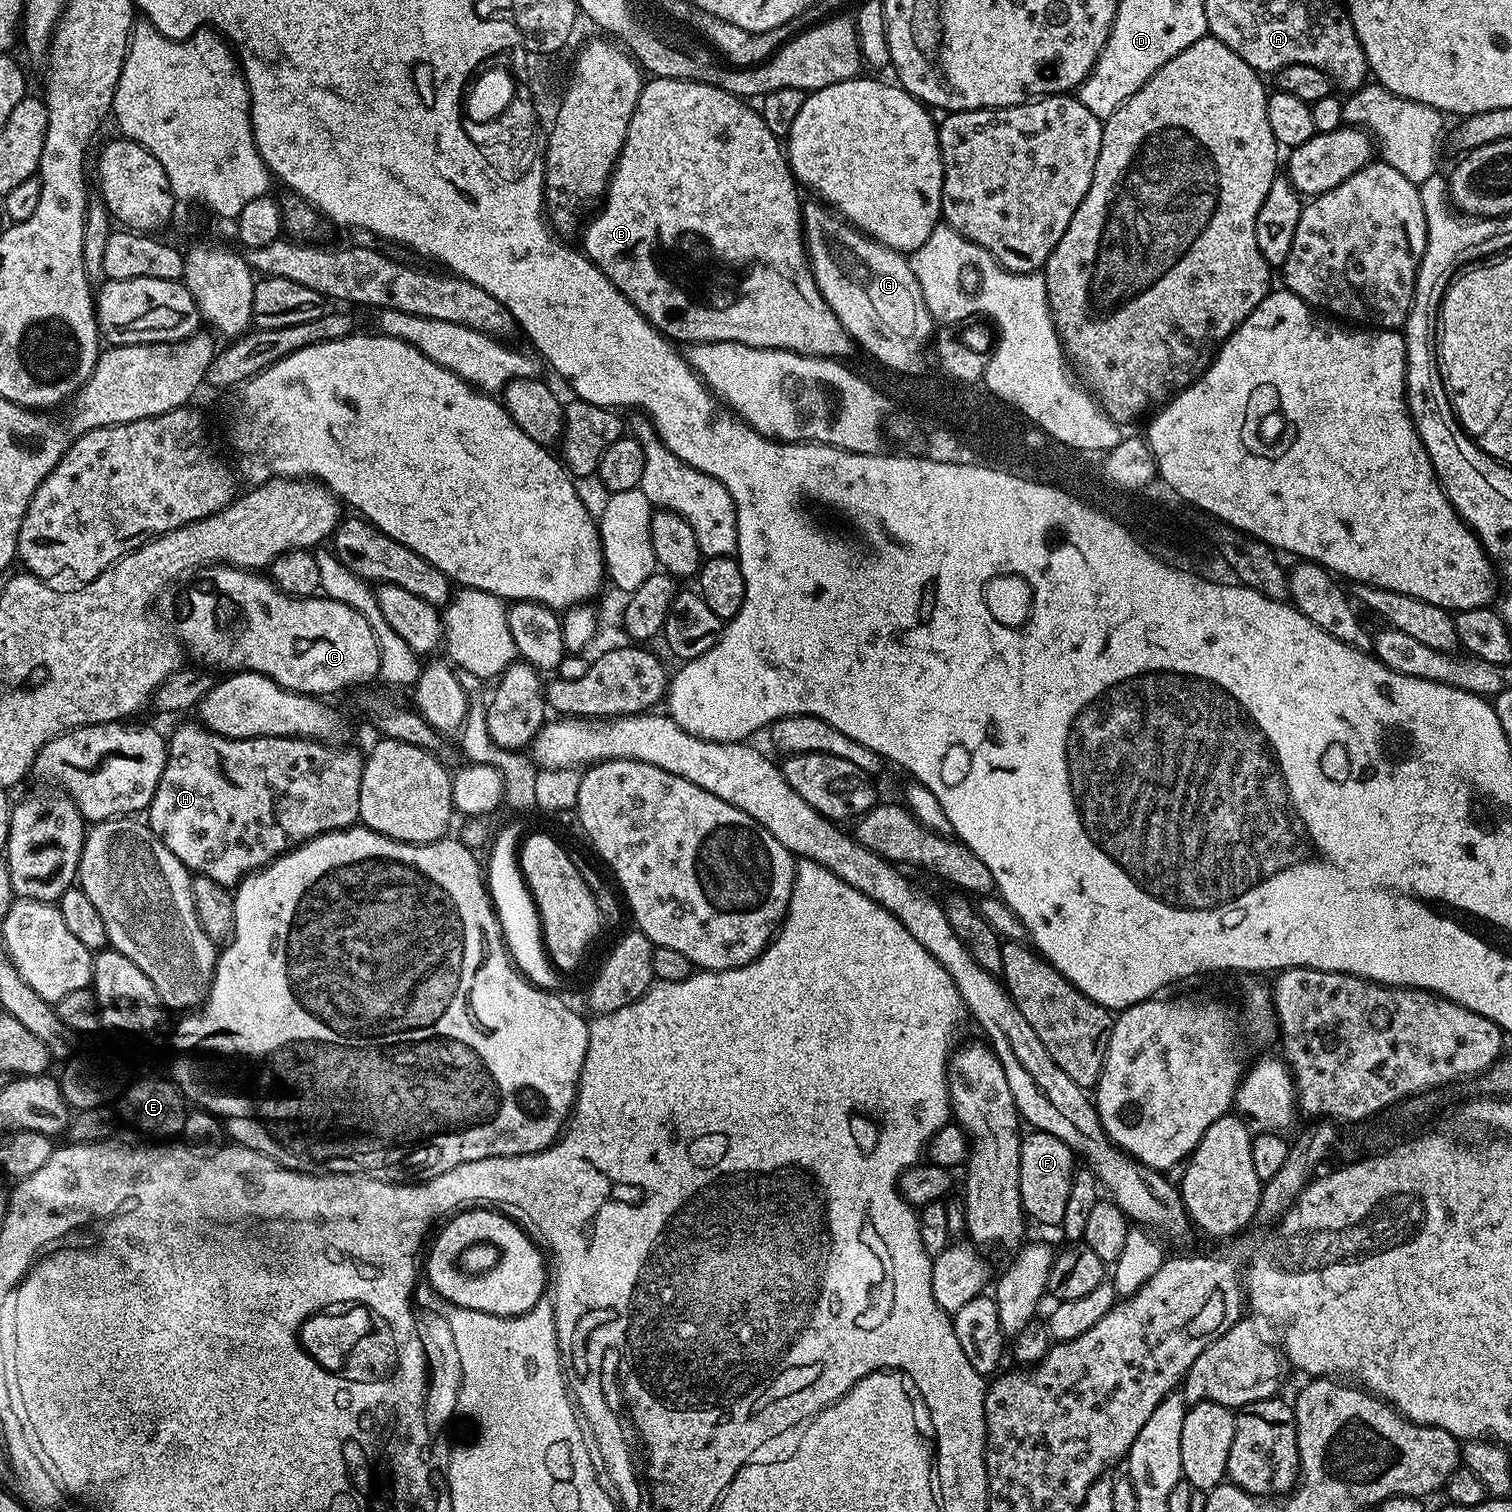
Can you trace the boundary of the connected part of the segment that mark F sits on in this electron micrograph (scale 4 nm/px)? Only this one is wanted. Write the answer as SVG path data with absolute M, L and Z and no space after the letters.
M1029 1131L1020 1141L1020 1205L1024 1207L1024 1215L1029 1221L1037 1220L1040 1224L1063 1225L1066 1214L1066 1197L1070 1195L1070 1182L1074 1171L1074 1153L1062 1138L1054 1138L1054 1134Z

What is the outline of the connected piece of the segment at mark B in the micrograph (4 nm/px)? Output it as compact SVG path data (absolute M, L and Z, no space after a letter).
M658 77L649 79L645 83L644 89L640 91L638 98L638 106L634 110L634 118L630 118L630 126L628 127L628 137L624 143L624 149L620 151L620 161L616 163L616 171L612 174L612 179L608 182L608 191L603 197L604 209L597 214L596 220L592 220L588 224L588 229L584 232L584 244L582 243L582 251L597 268L601 268L606 274L606 278L610 278L614 282L614 286L622 294L626 294L626 298L635 306L638 311L649 320L659 332L664 333L669 340L673 342L681 342L680 340L688 340L692 344L714 343L714 342L734 342L742 343L745 346L756 348L784 348L786 351L801 352L802 355L825 356L833 358L846 358L854 349L854 341L848 332L842 326L842 322L838 320L834 314L834 310L830 310L830 306L826 302L826 298L822 298L822 294L818 290L818 282L814 282L814 274L808 262L808 250L804 246L804 221L802 219L802 199L796 193L798 189L798 181L792 174L792 169L788 166L785 149L782 147L781 141L766 126L763 115L759 111L756 112L751 108L751 103L745 102L739 96L727 93L724 89L715 88L714 85L700 84L698 81L692 80L671 80L670 78Z

